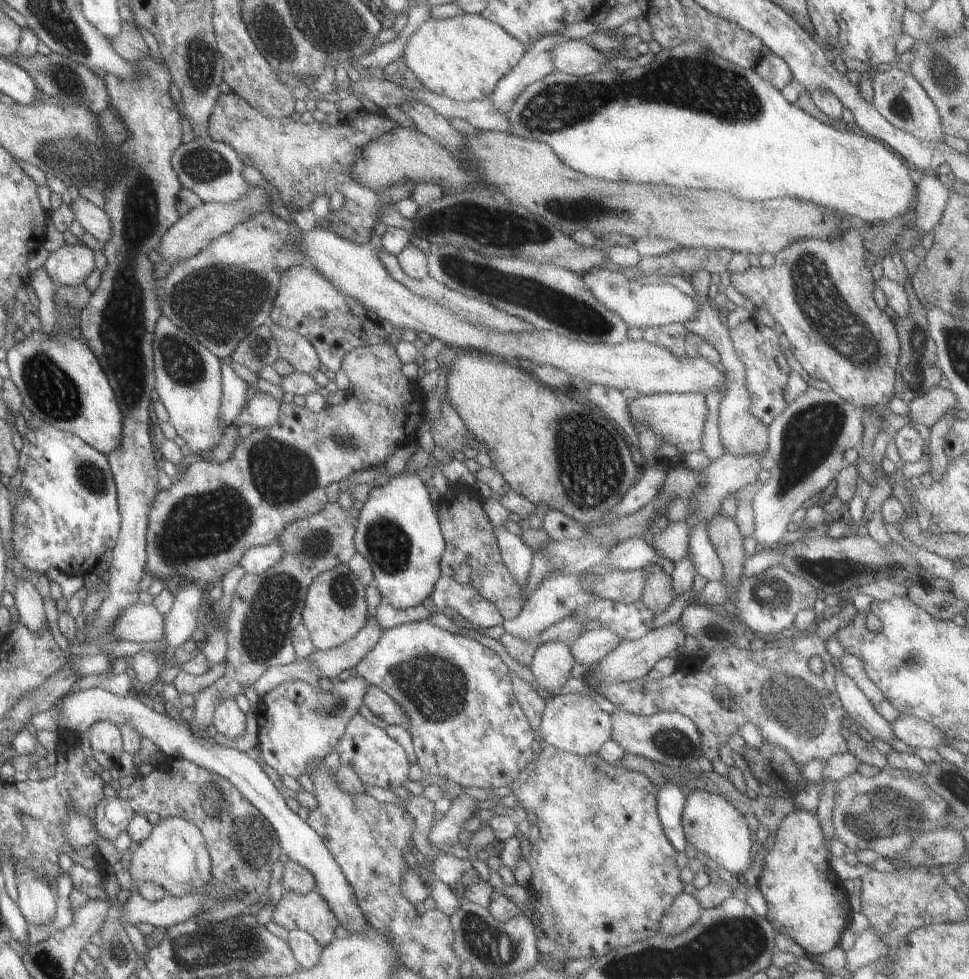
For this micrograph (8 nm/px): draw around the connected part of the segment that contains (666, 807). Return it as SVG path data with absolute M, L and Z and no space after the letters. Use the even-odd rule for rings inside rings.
M661 782L655 787L655 810L665 838L677 852L689 851L685 840L681 815L685 806L684 794L673 782Z

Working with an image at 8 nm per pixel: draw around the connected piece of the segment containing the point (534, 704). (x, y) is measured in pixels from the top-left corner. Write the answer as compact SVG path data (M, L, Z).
M508 671L509 678L511 678L513 696L515 696L517 704L521 706L521 712L525 714L531 730L534 731L538 727L546 700L539 695L537 688L533 688L531 683L523 680L515 672Z

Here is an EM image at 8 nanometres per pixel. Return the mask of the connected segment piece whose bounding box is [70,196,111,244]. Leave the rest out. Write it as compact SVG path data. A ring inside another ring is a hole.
M80 196L73 200L70 208L75 221L87 234L91 234L101 244L107 242L107 238L111 234L111 222L109 222L109 217L103 212L103 209L99 209Z

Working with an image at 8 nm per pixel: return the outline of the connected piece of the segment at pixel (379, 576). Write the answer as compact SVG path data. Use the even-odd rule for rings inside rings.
M399 472L384 484L371 488L365 502L359 506L357 522L353 530L354 549L369 562L373 580L369 582L393 610L405 610L421 604L430 597L435 581L440 577L439 559L444 551L444 538L440 532L441 520L436 514L427 485L417 474Z

